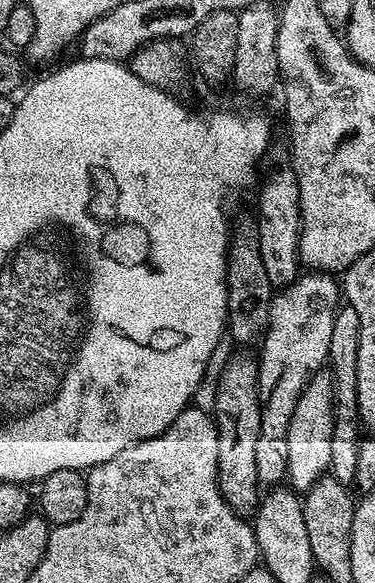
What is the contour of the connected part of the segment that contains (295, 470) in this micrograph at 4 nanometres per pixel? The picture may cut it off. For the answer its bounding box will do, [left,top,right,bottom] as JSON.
[285,372,336,492]

